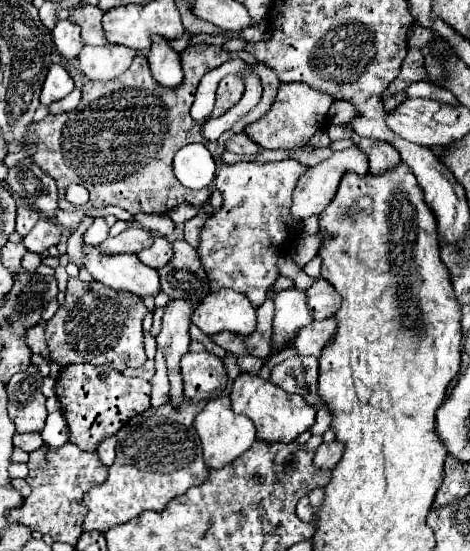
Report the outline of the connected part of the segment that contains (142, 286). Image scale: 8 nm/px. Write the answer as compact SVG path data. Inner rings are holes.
M85 245L85 269L95 281L115 289L129 291L141 299L159 293L159 275L155 269L143 265L137 255L111 255L103 257L97 247Z

